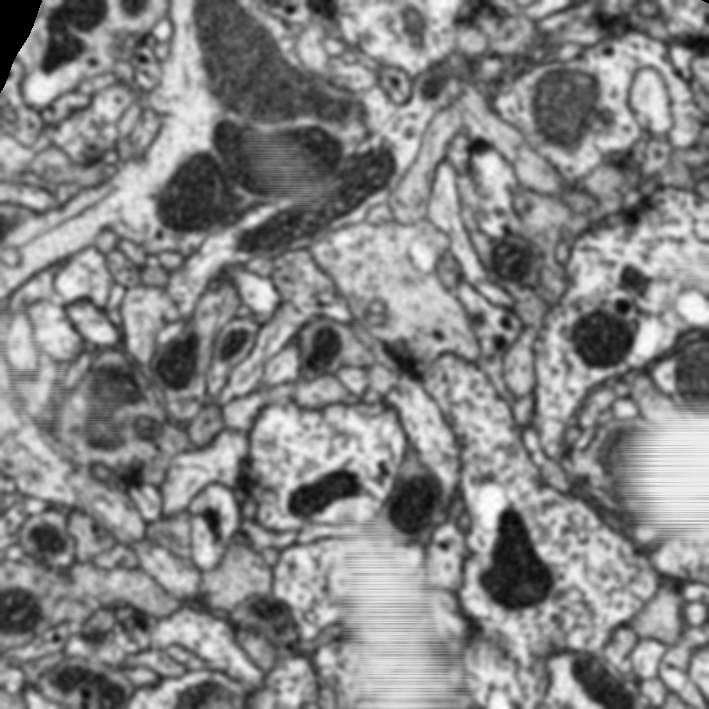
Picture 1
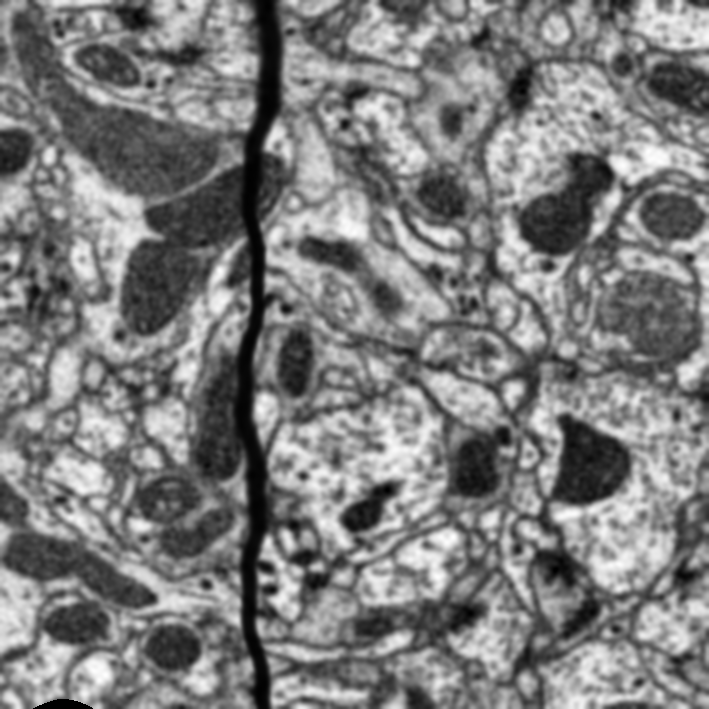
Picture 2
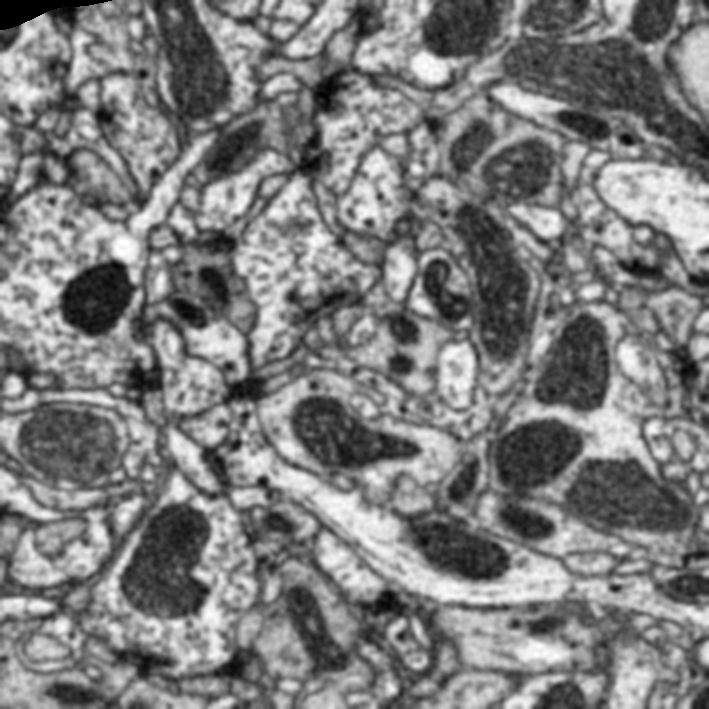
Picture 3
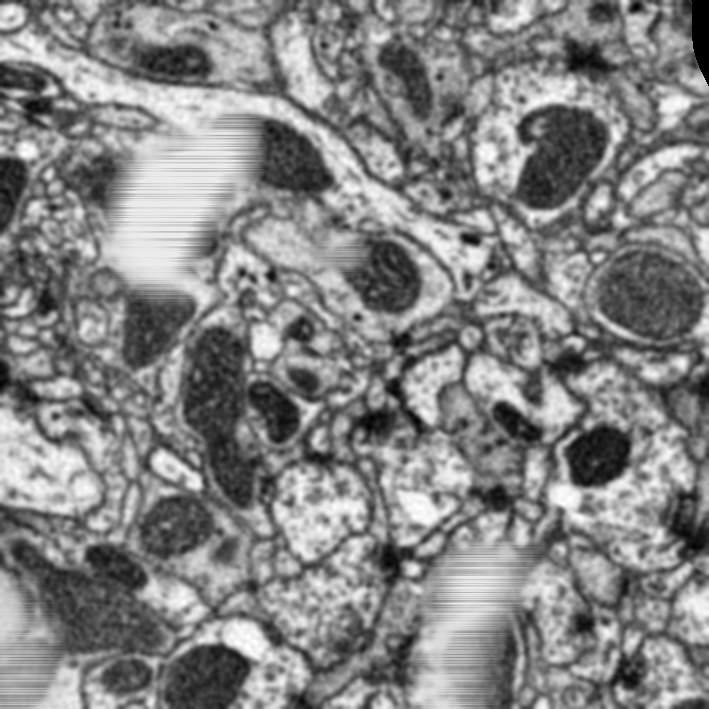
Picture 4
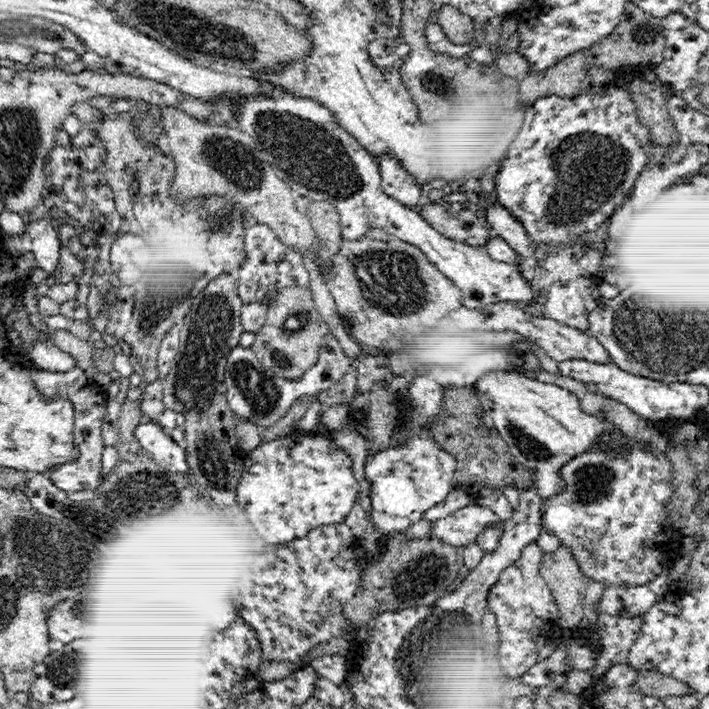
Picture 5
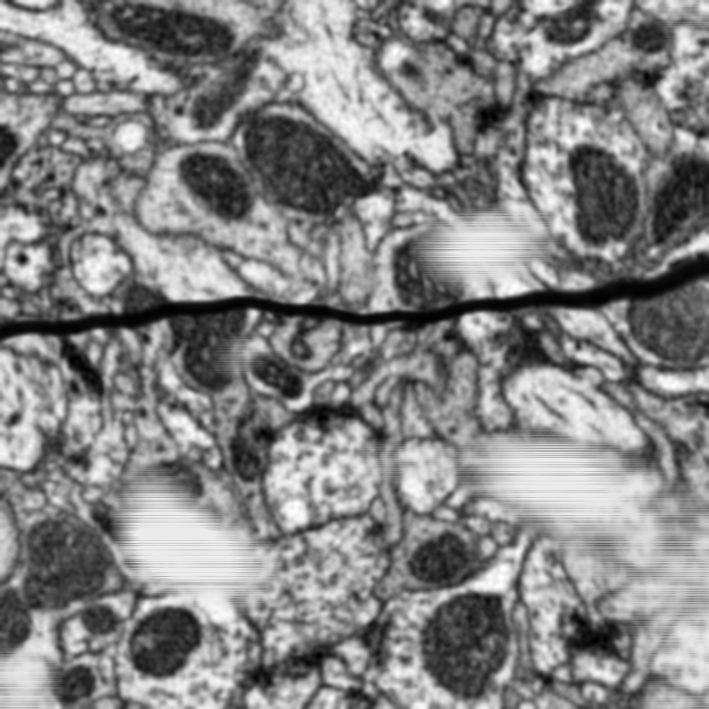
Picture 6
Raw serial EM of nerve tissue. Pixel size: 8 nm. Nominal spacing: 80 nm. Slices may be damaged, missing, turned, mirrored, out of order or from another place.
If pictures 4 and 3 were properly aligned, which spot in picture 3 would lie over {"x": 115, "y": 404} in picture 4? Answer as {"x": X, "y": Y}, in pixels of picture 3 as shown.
{"x": 600, "y": 278}

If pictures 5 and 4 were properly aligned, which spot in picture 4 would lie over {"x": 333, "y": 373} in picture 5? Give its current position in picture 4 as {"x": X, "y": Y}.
{"x": 352, "y": 390}

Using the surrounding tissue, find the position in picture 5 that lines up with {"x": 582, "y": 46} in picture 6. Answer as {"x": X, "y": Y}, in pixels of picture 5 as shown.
{"x": 579, "y": 51}

